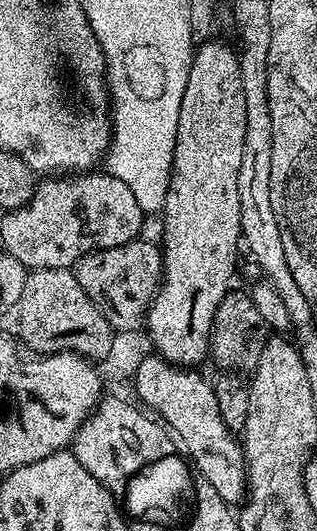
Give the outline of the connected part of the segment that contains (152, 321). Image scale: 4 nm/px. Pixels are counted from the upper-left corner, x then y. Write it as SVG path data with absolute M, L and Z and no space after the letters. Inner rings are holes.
M209 41L203 43L194 52L194 60L188 73L188 85L184 85L184 101L180 101L180 121L176 129L176 149L174 150L174 167L170 171L170 188L166 205L161 212L164 221L164 237L161 241L162 248L162 286L158 289L158 294L150 303L150 310L146 312L146 322L144 331L150 334L150 343L155 352L161 355L163 359L176 367L183 369L194 369L199 365L198 362L207 358L210 350L210 330L216 309L220 301L224 301L226 292L231 290L232 283L230 278L234 275L234 262L238 259L238 247L240 249L240 240L242 239L241 221L240 221L240 200L239 190L237 188L237 178L239 176L240 161L244 152L245 139L245 103L243 86L240 81L240 65L238 64L239 52L232 49L226 43L216 43Z

